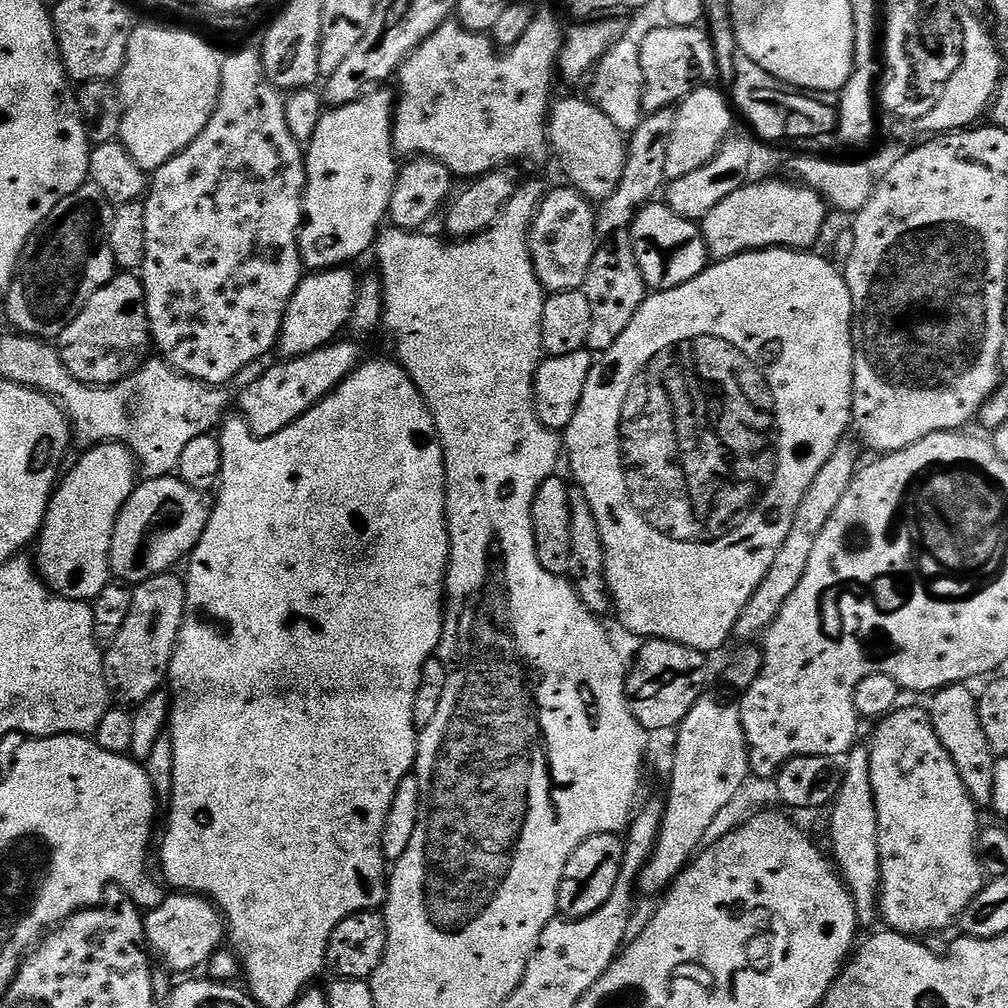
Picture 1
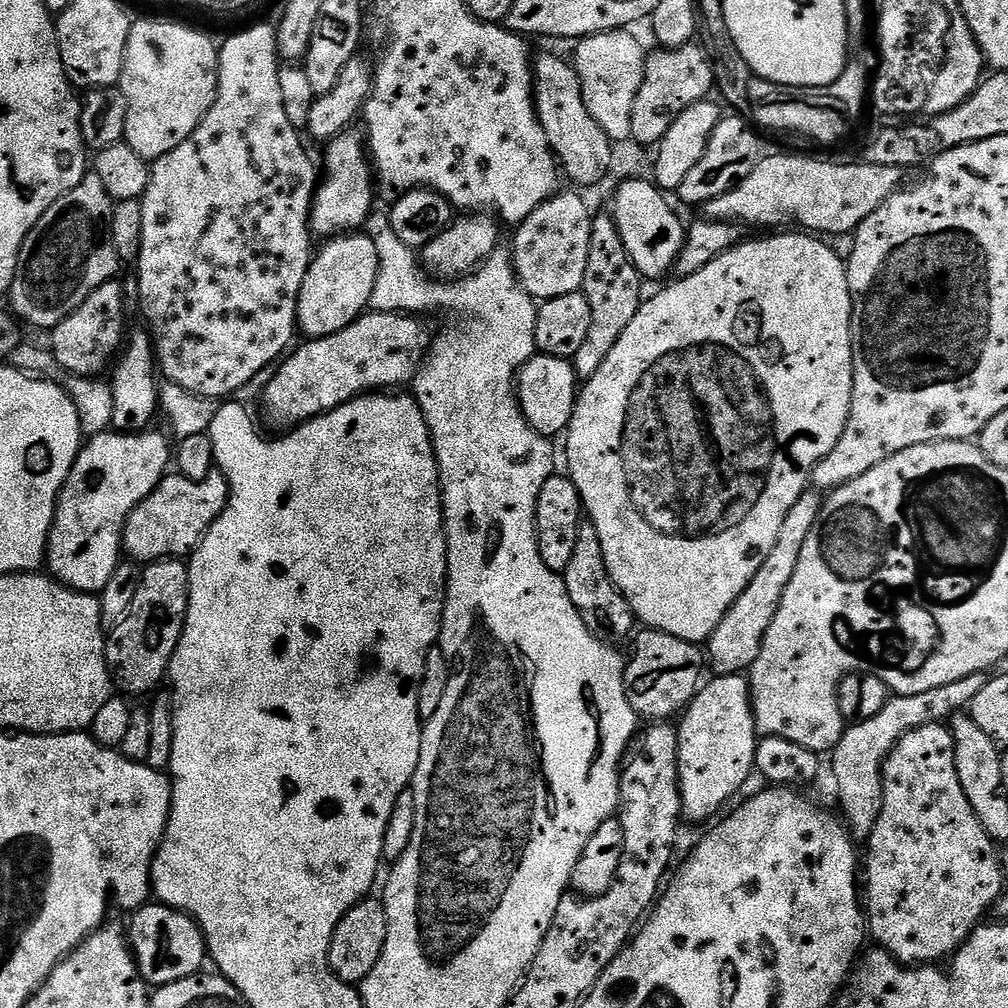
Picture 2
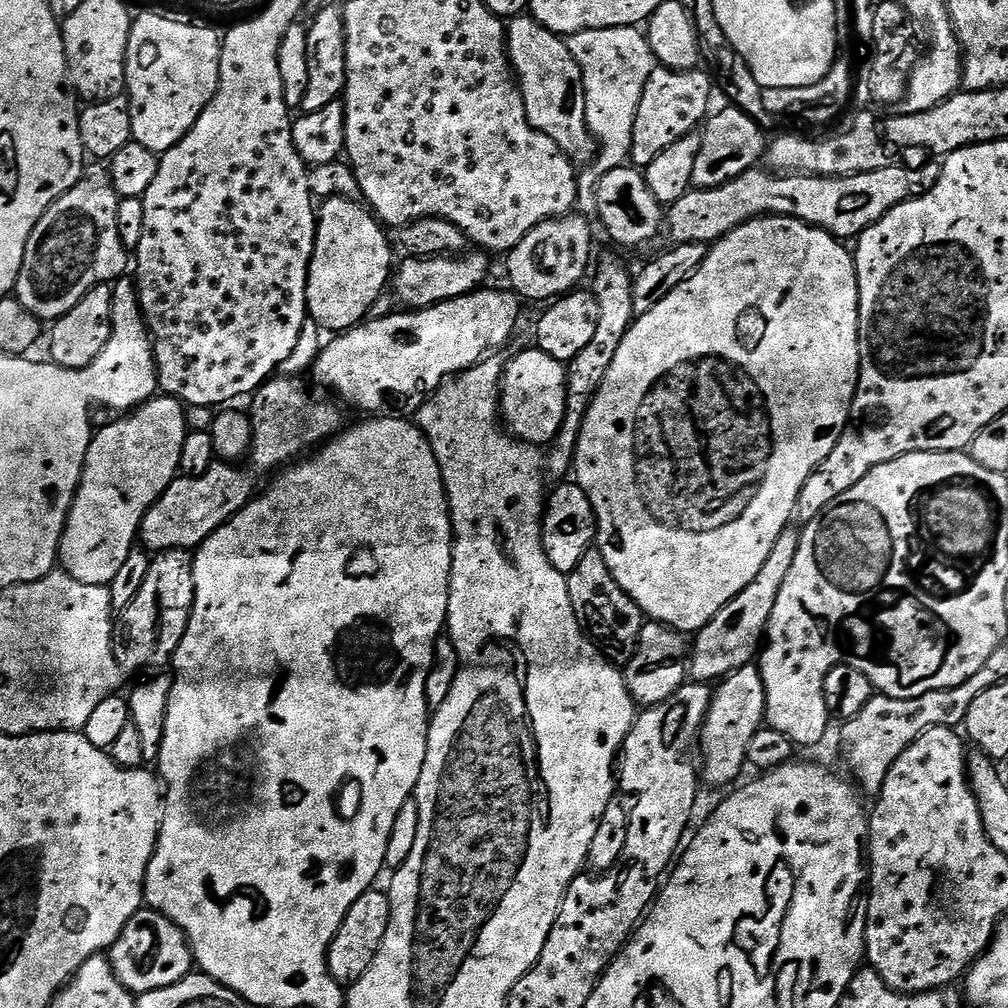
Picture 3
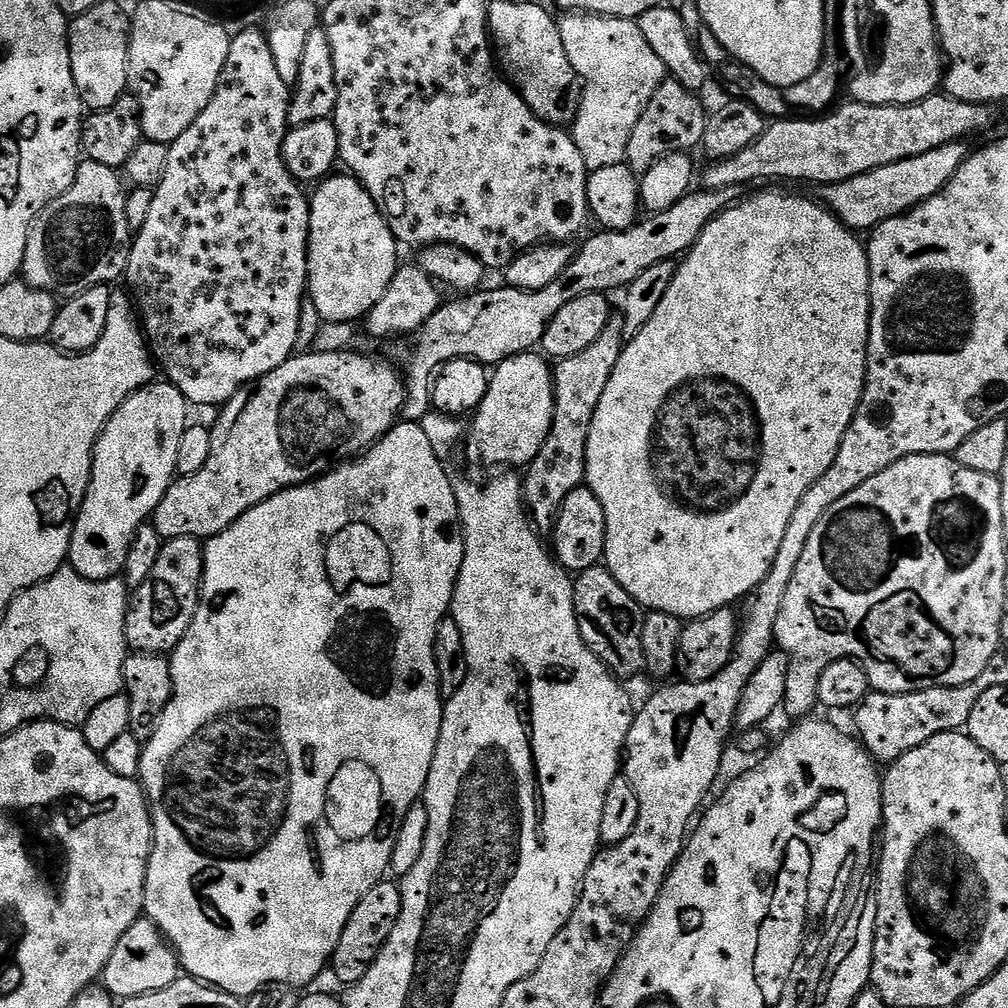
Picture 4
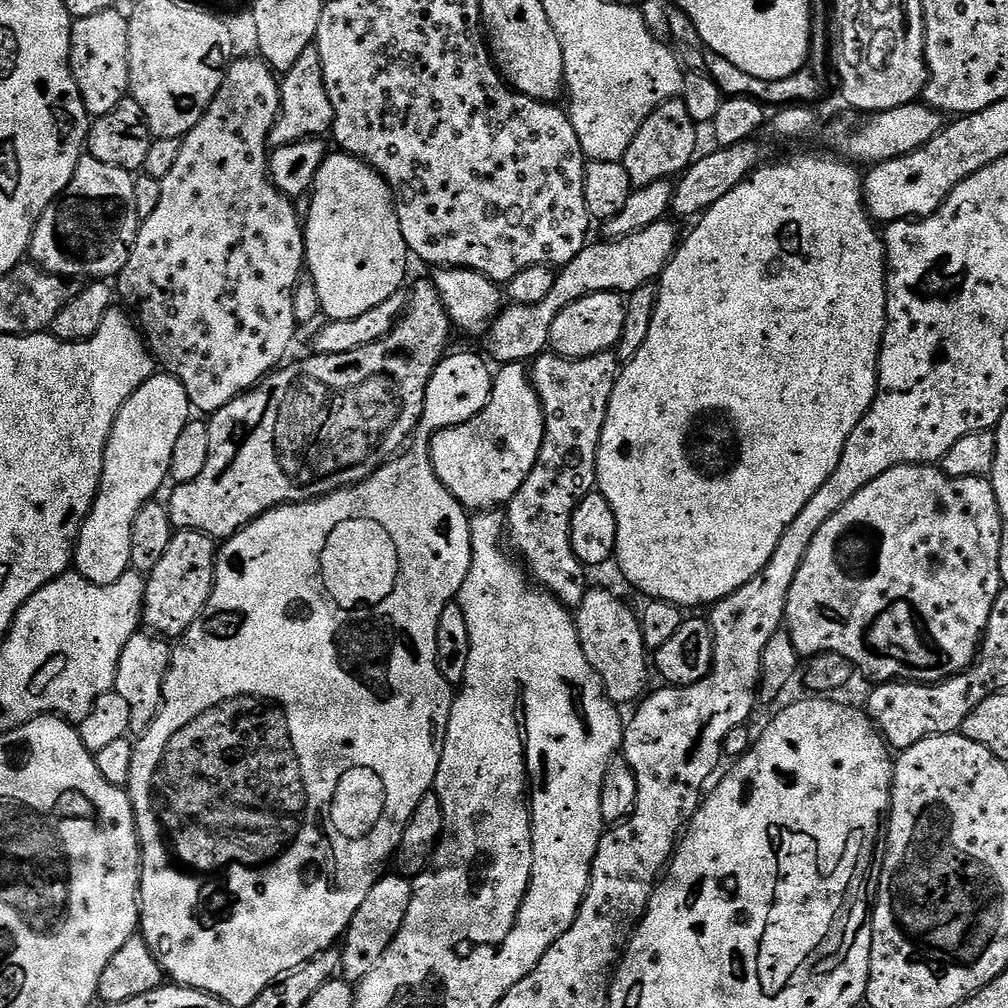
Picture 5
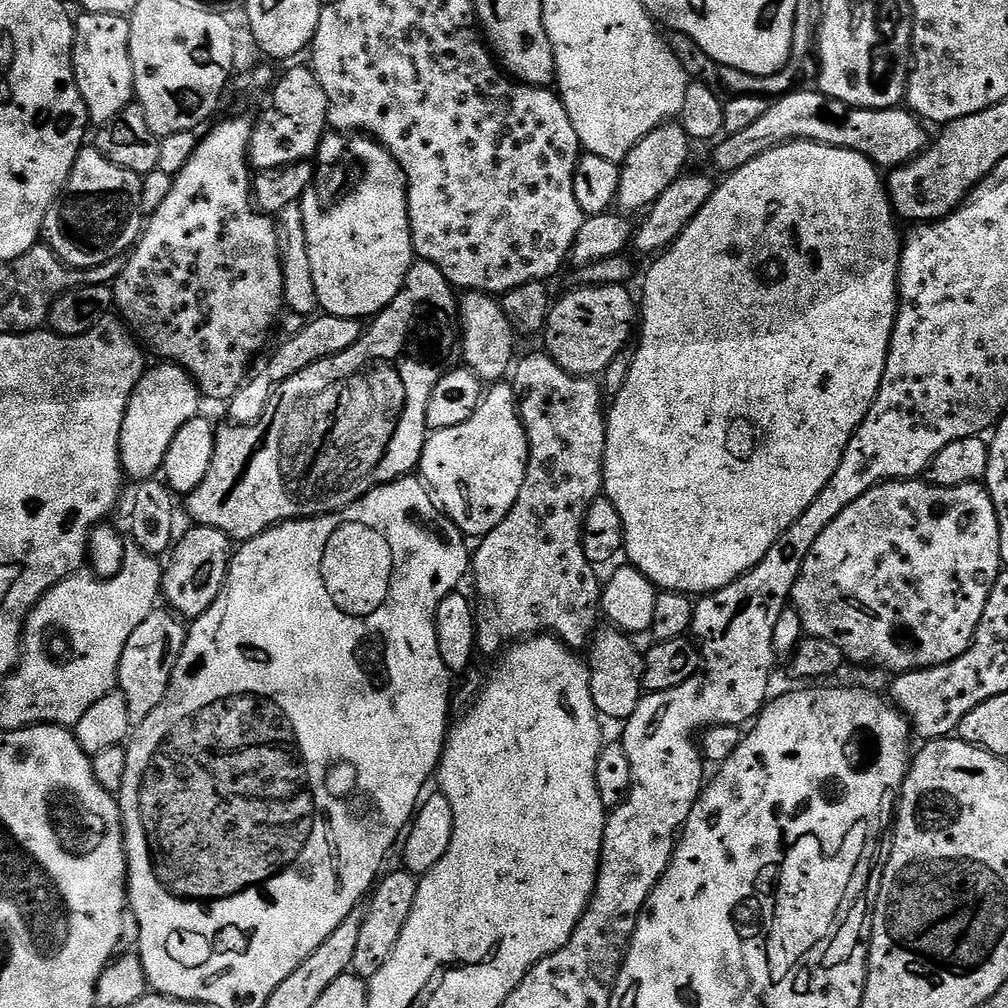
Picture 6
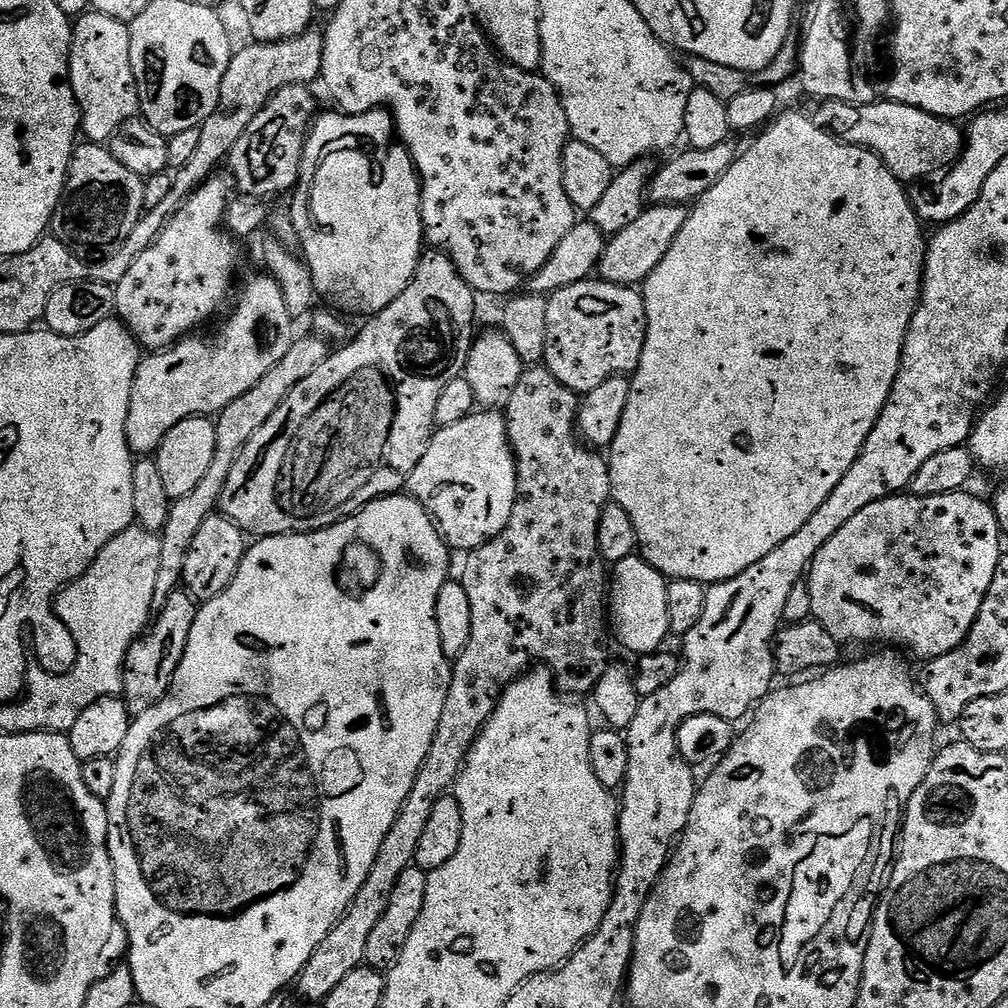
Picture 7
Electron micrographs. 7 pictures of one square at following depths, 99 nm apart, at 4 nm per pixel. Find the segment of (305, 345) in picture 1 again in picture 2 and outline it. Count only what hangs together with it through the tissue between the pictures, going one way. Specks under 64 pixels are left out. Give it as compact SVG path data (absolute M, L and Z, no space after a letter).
M341 234L329 239L324 249L313 255L308 273L302 282L302 290L296 303L296 322L301 333L308 338L338 334L346 326L350 326L365 312L369 311L374 294L374 282L378 278L378 250L374 250L374 242L367 234Z

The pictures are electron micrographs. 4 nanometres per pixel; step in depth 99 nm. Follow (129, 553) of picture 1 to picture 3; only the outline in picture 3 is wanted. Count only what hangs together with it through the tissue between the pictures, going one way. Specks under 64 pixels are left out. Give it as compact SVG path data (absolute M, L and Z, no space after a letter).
M214 462L202 476L181 475L142 518L139 543L152 554L175 548L195 550L210 534L238 515L253 496L251 478L228 462Z

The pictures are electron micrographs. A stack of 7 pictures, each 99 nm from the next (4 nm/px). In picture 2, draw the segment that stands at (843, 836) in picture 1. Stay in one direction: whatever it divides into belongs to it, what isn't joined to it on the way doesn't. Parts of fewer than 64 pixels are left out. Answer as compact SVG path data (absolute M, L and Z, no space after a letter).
M979 672L946 686L934 686L934 690L925 690L923 694L893 695L886 706L882 706L882 710L874 714L874 718L866 718L866 722L848 724L845 727L842 738L830 753L830 759L832 776L836 779L837 790L840 791L839 811L853 841L867 841L874 830L884 797L884 761L894 750L896 743L912 728L939 724L963 713L971 705L974 694L978 694L978 690L982 690L987 681L988 676Z

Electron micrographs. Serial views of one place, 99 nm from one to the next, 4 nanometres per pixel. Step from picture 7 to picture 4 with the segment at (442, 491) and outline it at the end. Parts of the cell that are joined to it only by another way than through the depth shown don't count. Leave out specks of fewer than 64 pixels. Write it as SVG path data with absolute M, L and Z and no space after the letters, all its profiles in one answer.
M535 351L523 352L495 365L488 381L486 398L482 398L477 406L471 417L472 428L470 424L466 432L470 459L493 464L496 468L509 464L512 467L509 469L520 470L531 464L538 450L542 450L550 434L556 403L552 385L553 369L550 364L548 368L549 361L543 355L536 355Z

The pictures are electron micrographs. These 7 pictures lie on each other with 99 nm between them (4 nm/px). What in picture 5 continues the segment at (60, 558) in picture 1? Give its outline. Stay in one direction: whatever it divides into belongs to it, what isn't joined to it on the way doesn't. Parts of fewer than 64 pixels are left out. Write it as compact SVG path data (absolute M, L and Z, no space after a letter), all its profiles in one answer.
M153 374L145 384L138 386L134 394L122 406L114 426L110 430L108 445L104 451L104 469L100 479L100 489L92 509L80 527L80 537L76 539L74 568L81 576L85 576L92 584L110 586L122 578L132 568L130 562L130 533L134 530L134 518L138 518L138 510L146 506L148 501L157 495L156 491L169 479L170 458L174 458L174 446L178 442L178 434L187 426L194 409L188 401L182 382L167 374Z

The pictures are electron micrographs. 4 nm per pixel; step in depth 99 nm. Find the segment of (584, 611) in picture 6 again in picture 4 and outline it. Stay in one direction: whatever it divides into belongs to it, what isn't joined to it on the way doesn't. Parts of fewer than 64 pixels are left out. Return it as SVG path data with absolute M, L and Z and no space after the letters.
M614 314L608 319L606 330L602 330L602 334L598 334L597 340L590 342L586 350L567 356L555 365L552 385L556 405L550 434L542 450L538 450L538 454L532 459L532 463L527 465L522 476L522 495L530 519L537 529L551 529L562 502L566 502L566 494L585 483L586 442L590 438L594 410L598 410L598 402L602 402L606 382L610 382L614 366L618 366L618 358L625 343L624 317Z

